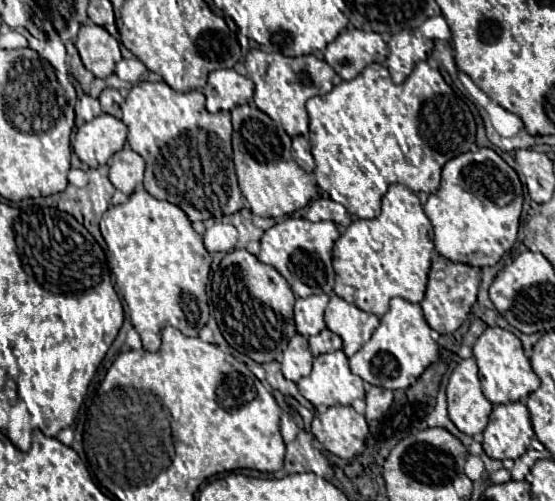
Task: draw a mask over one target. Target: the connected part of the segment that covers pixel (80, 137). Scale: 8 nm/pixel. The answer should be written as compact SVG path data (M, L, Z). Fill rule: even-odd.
M100 114L94 120L78 128L72 142L76 156L88 166L86 160L92 160L90 168L98 168L98 160L110 160L114 152L126 144L126 124L114 116Z

